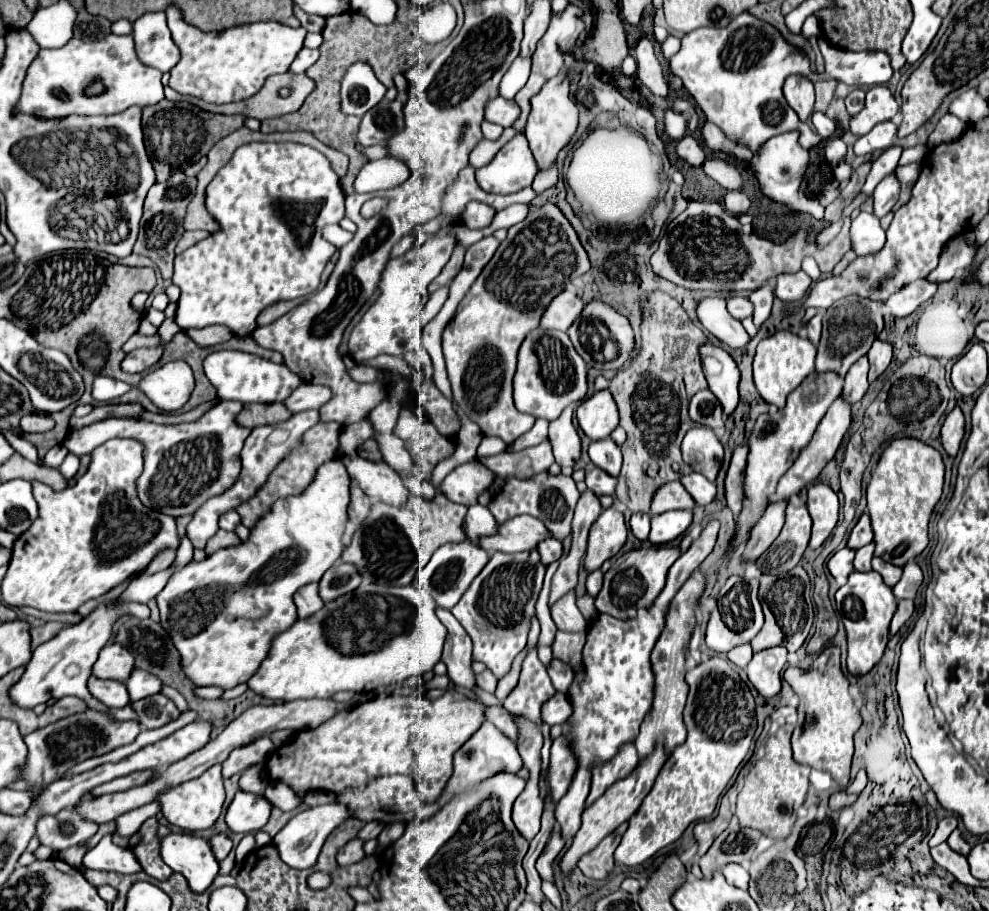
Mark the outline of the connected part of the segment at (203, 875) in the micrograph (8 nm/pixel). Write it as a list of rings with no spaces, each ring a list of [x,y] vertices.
[[[169,834],[161,838],[161,856],[173,872],[179,872],[197,894],[205,892],[219,872],[211,846],[191,834]]]

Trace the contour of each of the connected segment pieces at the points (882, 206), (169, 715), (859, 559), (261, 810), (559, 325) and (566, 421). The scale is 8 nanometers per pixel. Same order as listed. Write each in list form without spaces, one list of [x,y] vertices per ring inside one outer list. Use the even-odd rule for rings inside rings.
[[[887,174],[875,188],[873,192],[873,200],[875,200],[875,216],[883,218],[891,208],[893,204],[899,200],[899,190],[901,190],[901,184],[899,184],[899,178],[893,174]]]
[[[155,694],[151,698],[143,698],[139,702],[133,702],[131,708],[135,710],[139,724],[143,728],[161,728],[181,716],[181,712],[175,708],[173,700],[169,700],[163,694]]]
[[[867,544],[863,548],[857,550],[857,556],[855,556],[855,570],[857,572],[869,572],[871,570],[871,558],[873,558],[873,550],[875,546],[873,544]]]
[[[237,792],[225,814],[225,824],[229,826],[231,832],[239,834],[259,832],[267,824],[269,814],[271,804],[263,796]]]
[[[563,290],[551,302],[551,306],[545,310],[545,314],[541,318],[541,328],[567,332],[569,326],[579,318],[583,308],[585,308],[585,302],[577,294],[573,294],[569,290]]]
[[[575,406],[563,410],[563,414],[549,424],[549,442],[553,446],[555,462],[565,466],[575,466],[581,460],[581,436],[573,424]]]

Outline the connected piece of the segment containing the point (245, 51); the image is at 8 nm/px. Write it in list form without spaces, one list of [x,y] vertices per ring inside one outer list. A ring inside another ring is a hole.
[[[169,6],[165,14],[173,40],[181,50],[181,60],[171,70],[169,86],[179,94],[195,96],[211,104],[239,102],[257,94],[269,76],[289,70],[305,40],[305,30],[301,26],[289,28],[279,22],[253,22],[225,32],[201,32],[183,22],[175,6]]]

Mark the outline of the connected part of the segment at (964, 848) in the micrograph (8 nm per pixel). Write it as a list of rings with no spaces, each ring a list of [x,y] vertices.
[[[955,830],[955,832],[947,838],[947,844],[951,846],[951,850],[955,850],[955,852],[959,852],[959,854],[963,854],[963,856],[967,856],[969,850],[971,850],[971,846],[961,838],[959,830]]]

